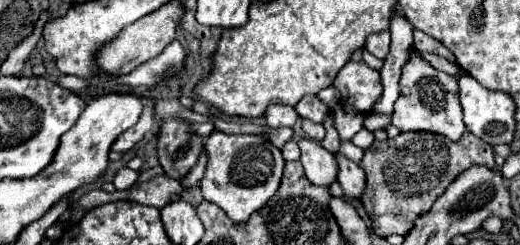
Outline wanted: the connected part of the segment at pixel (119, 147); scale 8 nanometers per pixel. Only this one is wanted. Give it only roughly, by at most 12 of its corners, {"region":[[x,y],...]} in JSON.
{"region":[[145,101],[139,123],[117,137],[111,151],[127,153],[153,127],[153,101]]}

